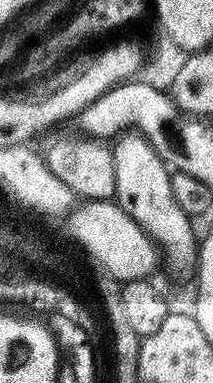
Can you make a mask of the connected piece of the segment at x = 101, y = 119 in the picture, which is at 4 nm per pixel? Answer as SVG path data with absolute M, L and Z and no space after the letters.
M136 80L113 86L103 93L99 99L87 105L75 117L75 124L82 135L104 139L103 136L116 137L119 133L133 129L143 134L151 142L151 146L161 156L171 150L171 144L166 136L165 126L169 125L177 115L177 107L172 99L172 95L164 90L159 90L147 86Z

